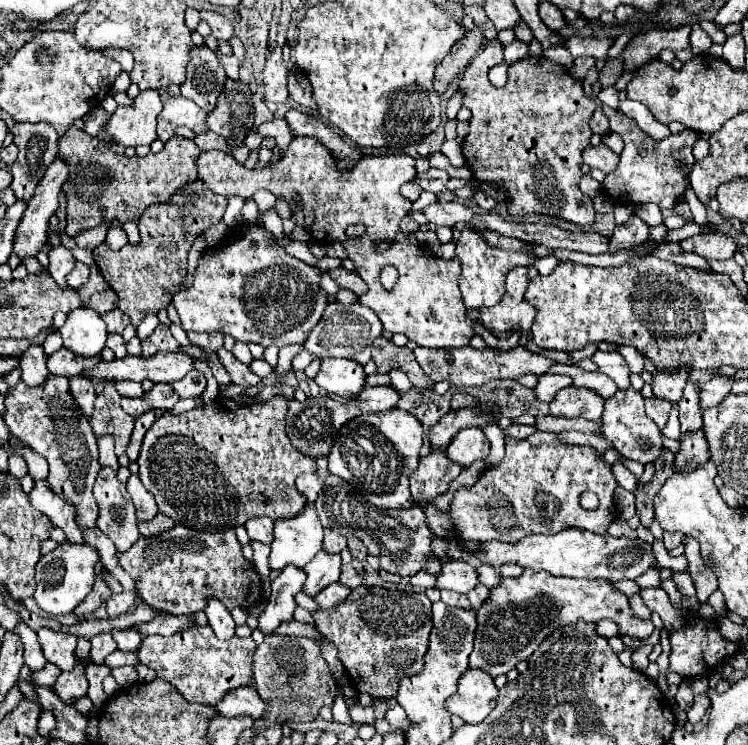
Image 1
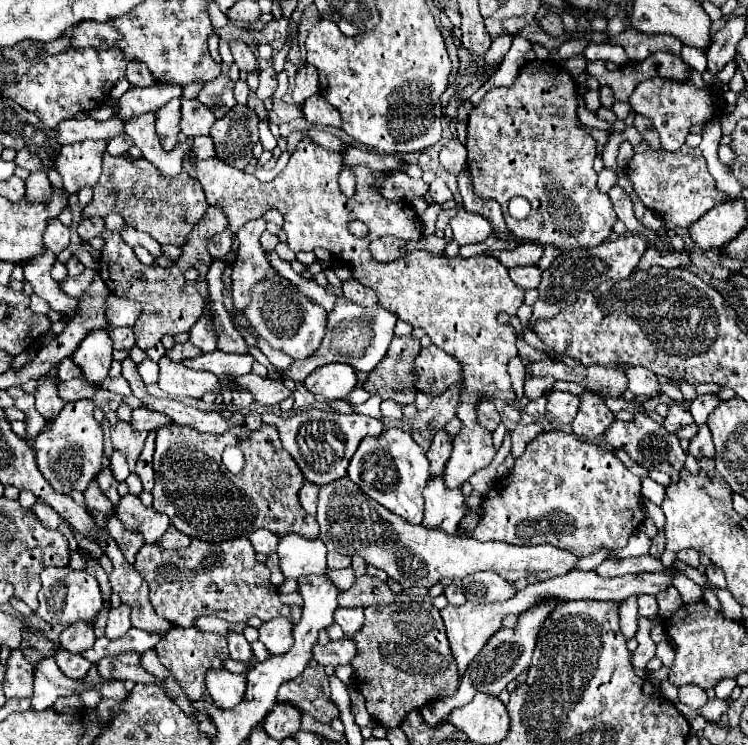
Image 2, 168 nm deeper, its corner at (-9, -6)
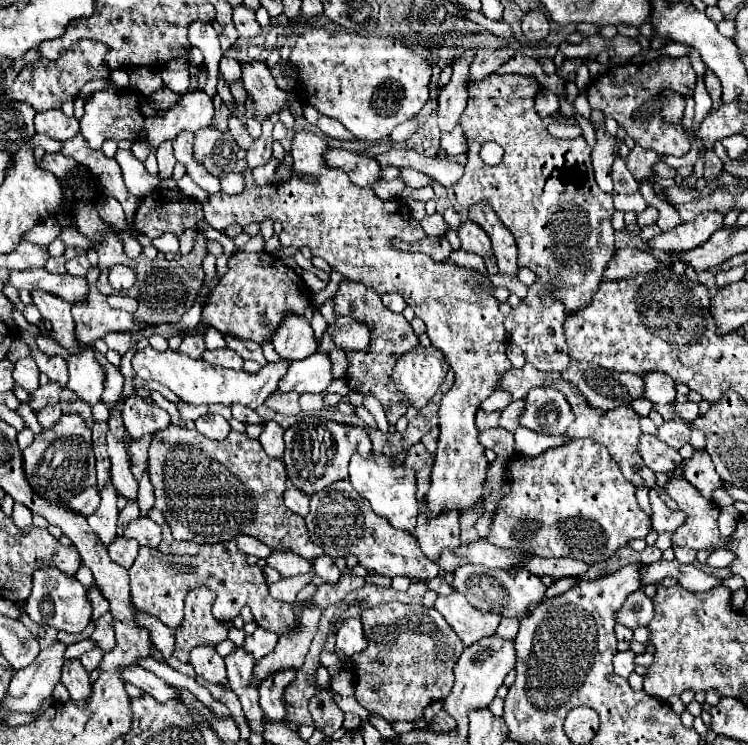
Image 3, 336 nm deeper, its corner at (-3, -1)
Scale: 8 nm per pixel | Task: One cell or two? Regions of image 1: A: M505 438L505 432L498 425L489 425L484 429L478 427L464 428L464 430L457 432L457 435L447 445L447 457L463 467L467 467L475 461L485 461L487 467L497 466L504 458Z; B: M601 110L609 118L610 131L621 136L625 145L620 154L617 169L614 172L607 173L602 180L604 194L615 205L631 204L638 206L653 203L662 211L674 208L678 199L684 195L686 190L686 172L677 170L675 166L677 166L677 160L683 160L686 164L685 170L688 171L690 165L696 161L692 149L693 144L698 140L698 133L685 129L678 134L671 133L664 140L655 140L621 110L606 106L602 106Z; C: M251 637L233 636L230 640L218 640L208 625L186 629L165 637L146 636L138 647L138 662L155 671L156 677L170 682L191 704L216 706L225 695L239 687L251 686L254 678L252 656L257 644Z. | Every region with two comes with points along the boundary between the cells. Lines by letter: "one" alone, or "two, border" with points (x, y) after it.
A: two, border (483, 429), (482, 433), (489, 443), (488, 455), (483, 460)
B: one
C: one

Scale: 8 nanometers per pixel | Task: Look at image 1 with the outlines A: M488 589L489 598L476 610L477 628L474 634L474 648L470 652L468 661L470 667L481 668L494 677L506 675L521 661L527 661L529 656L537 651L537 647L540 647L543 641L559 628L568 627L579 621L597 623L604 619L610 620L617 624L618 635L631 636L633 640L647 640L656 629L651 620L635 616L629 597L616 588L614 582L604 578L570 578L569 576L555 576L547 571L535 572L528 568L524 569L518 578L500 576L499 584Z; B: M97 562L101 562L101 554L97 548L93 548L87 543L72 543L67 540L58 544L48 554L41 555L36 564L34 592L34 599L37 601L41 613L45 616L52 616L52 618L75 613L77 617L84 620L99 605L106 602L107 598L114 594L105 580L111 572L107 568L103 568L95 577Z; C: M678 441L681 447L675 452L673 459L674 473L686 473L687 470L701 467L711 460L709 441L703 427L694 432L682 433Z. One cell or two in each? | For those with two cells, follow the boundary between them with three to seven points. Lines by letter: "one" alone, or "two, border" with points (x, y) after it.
A: one
B: two, border (96, 577), (90, 592), (80, 602), (74, 612)
C: one

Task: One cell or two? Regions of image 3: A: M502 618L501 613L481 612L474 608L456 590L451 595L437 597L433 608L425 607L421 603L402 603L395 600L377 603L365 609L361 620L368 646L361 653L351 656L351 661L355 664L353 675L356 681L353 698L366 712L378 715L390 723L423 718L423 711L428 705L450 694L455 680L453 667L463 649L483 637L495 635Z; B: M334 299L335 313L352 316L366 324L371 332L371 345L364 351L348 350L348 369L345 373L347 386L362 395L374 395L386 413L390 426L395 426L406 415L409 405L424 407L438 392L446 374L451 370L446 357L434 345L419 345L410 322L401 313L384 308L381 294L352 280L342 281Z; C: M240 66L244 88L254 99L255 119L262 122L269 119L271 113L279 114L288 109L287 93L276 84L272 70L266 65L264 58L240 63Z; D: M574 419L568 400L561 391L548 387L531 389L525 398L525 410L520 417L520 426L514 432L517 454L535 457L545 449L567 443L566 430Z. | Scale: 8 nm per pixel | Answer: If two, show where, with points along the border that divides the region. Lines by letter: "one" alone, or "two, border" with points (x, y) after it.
A: two, border (433, 607), (450, 627), (465, 646)
B: two, border (418, 345), (404, 352), (395, 361), (391, 375), (395, 386), (411, 403)
C: one
D: two, border (520, 426), (546, 434), (564, 434)

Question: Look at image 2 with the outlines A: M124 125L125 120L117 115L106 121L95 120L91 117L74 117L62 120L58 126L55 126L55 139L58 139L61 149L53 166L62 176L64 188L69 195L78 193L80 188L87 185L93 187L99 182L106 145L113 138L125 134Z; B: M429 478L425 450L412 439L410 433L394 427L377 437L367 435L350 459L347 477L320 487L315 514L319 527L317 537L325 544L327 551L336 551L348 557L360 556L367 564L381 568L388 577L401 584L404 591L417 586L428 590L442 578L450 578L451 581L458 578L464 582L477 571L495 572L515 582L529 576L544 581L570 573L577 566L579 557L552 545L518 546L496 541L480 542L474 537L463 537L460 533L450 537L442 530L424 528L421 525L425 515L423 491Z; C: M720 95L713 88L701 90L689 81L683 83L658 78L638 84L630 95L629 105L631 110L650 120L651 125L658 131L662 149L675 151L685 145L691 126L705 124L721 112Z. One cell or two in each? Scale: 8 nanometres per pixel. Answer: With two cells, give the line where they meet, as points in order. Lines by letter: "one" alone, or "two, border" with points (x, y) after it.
A: two, border (106, 143), (103, 139), (89, 138), (76, 141), (73, 144), (60, 146)
B: two, border (347, 477), (366, 494), (393, 513), (403, 517), (409, 523), (420, 525)
C: one

